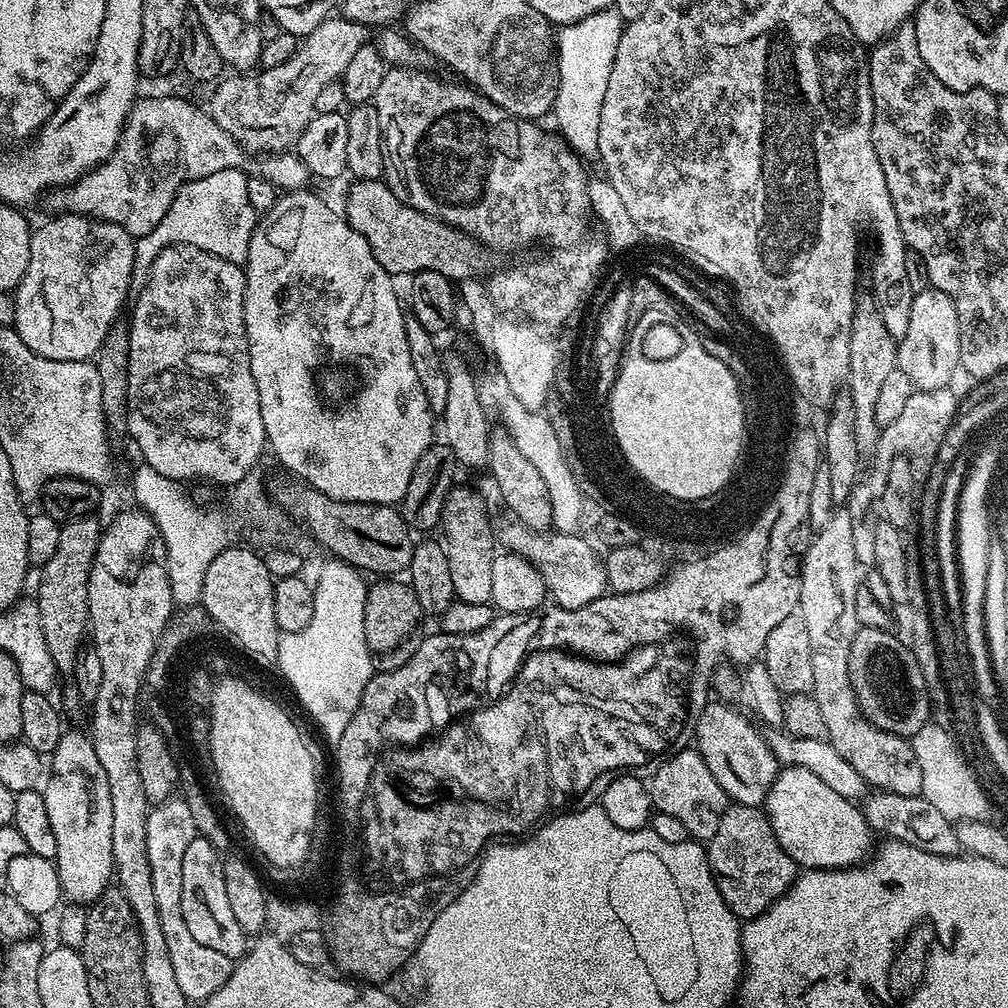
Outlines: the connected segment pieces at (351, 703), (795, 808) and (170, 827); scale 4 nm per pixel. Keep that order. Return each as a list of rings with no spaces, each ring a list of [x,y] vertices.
[[[332,558],[328,562],[321,566],[320,577],[314,580],[314,618],[310,618],[310,626],[306,626],[306,630],[281,635],[276,664],[281,674],[288,679],[289,686],[296,691],[297,698],[304,703],[305,710],[320,723],[321,730],[331,738],[339,738],[356,712],[368,681],[374,675],[372,655],[368,652],[364,633],[364,607],[369,585],[364,584],[365,577],[359,571],[343,560]]]
[[[791,766],[781,767],[762,807],[768,814],[768,821],[782,850],[786,850],[786,854],[790,854],[790,858],[801,869],[855,868],[869,855],[873,847],[874,832],[868,827],[863,811],[853,801],[842,798],[842,794],[830,790],[830,786],[826,786],[826,782],[818,778],[818,774],[810,774],[810,770]]]
[[[183,798],[164,800],[148,813],[146,822],[146,858],[150,862],[150,886],[154,886],[154,902],[158,910],[158,922],[166,950],[170,954],[170,966],[174,966],[174,979],[189,1002],[210,998],[232,976],[234,961],[219,950],[210,950],[194,939],[182,918],[182,858],[197,836],[193,815]]]

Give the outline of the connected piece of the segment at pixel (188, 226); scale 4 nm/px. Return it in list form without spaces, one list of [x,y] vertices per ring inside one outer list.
[[[238,168],[222,170],[218,174],[183,184],[170,210],[166,210],[166,218],[162,218],[162,222],[158,222],[158,226],[154,226],[150,234],[136,240],[131,295],[137,297],[142,294],[154,266],[154,258],[158,258],[162,250],[175,244],[198,246],[198,250],[226,258],[226,262],[243,265],[248,258],[250,238],[258,223],[258,213],[254,206],[250,206],[250,194],[246,194],[247,185],[248,176]]]

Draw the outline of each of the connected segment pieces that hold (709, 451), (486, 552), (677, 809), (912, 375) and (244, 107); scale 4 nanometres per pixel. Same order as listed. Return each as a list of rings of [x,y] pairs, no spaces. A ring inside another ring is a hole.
[[[660,307],[655,311],[643,314],[640,321],[630,328],[626,344],[626,355],[621,363],[620,372],[608,397],[608,414],[611,419],[612,439],[620,448],[623,463],[632,467],[635,475],[644,473],[653,484],[667,489],[677,496],[702,496],[719,488],[732,470],[732,461],[741,458],[737,449],[741,448],[740,434],[741,415],[745,397],[742,387],[730,368],[703,349],[698,336],[688,328],[680,328],[676,336],[684,345],[677,352],[655,360],[644,353],[640,345],[640,336],[648,332],[652,324],[664,324],[668,320],[668,308]]]
[[[453,486],[450,490],[438,528],[444,531],[442,543],[446,562],[450,562],[450,579],[454,581],[456,600],[462,604],[486,604],[492,599],[490,566],[494,566],[498,544],[494,539],[494,528],[492,532],[492,524],[488,521],[488,508],[483,498],[472,488],[460,487]]]
[[[692,746],[669,755],[666,763],[650,777],[648,793],[653,809],[678,818],[678,822],[686,826],[689,837],[697,842],[706,842],[714,838],[718,822],[722,822],[722,814],[730,803],[728,795],[714,779],[714,774],[710,774],[710,766],[706,766],[702,754]]]
[[[929,286],[913,295],[910,326],[906,326],[906,334],[899,337],[896,362],[899,371],[904,371],[919,390],[938,390],[953,383],[951,380],[960,368],[958,314],[954,310],[954,302],[950,302],[950,298],[937,288]]]
[[[329,18],[316,27],[307,36],[299,41],[296,52],[282,66],[264,68],[261,76],[256,74],[228,74],[215,85],[212,92],[212,108],[210,114],[234,142],[238,142],[244,147],[244,151],[249,154],[263,154],[265,152],[283,152],[291,149],[296,143],[296,139],[306,130],[306,126],[316,115],[314,101],[317,100],[322,86],[330,86],[330,82],[339,80],[346,70],[346,65],[350,58],[362,45],[369,43],[369,25],[359,24],[353,20],[343,18]]]

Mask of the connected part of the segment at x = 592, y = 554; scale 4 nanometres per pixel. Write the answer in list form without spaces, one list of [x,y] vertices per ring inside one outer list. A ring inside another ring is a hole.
[[[511,522],[499,529],[498,540],[507,551],[525,556],[535,564],[544,580],[547,595],[554,599],[555,607],[578,610],[609,591],[608,579],[604,570],[601,553],[596,553],[580,534],[549,530],[535,532],[525,524]],[[504,543],[504,544],[503,544]]]

